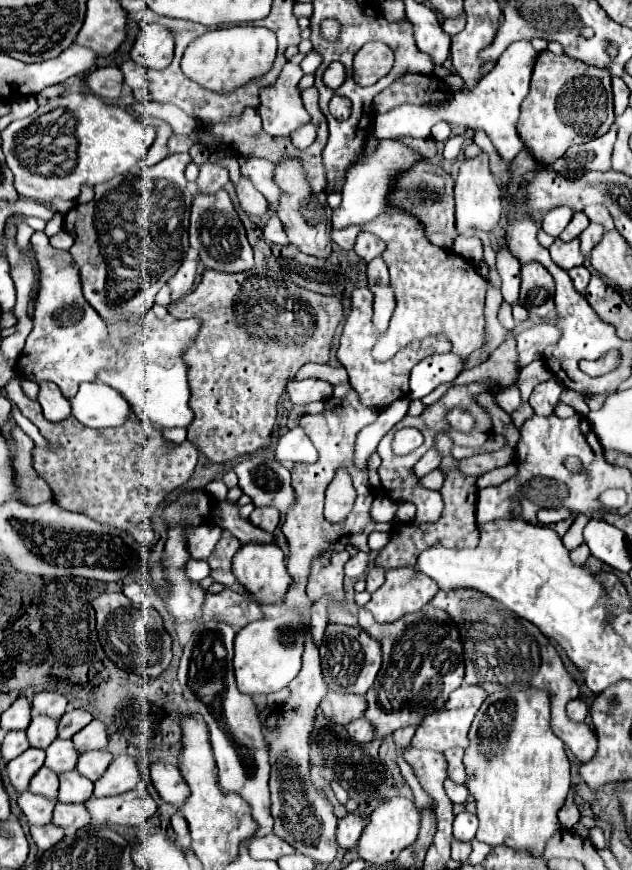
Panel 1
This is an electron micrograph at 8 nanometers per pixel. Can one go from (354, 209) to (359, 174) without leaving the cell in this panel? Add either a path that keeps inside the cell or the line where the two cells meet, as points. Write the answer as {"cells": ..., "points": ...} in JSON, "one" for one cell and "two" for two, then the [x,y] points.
{"cells":"one","points":[[357,192]]}

